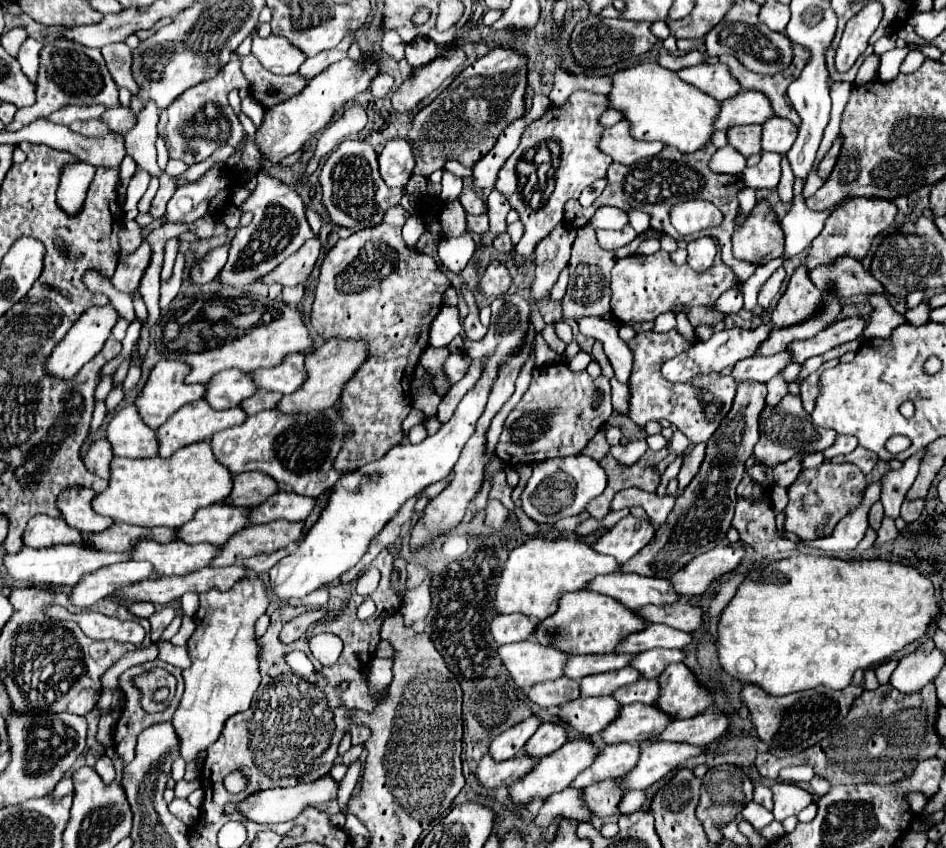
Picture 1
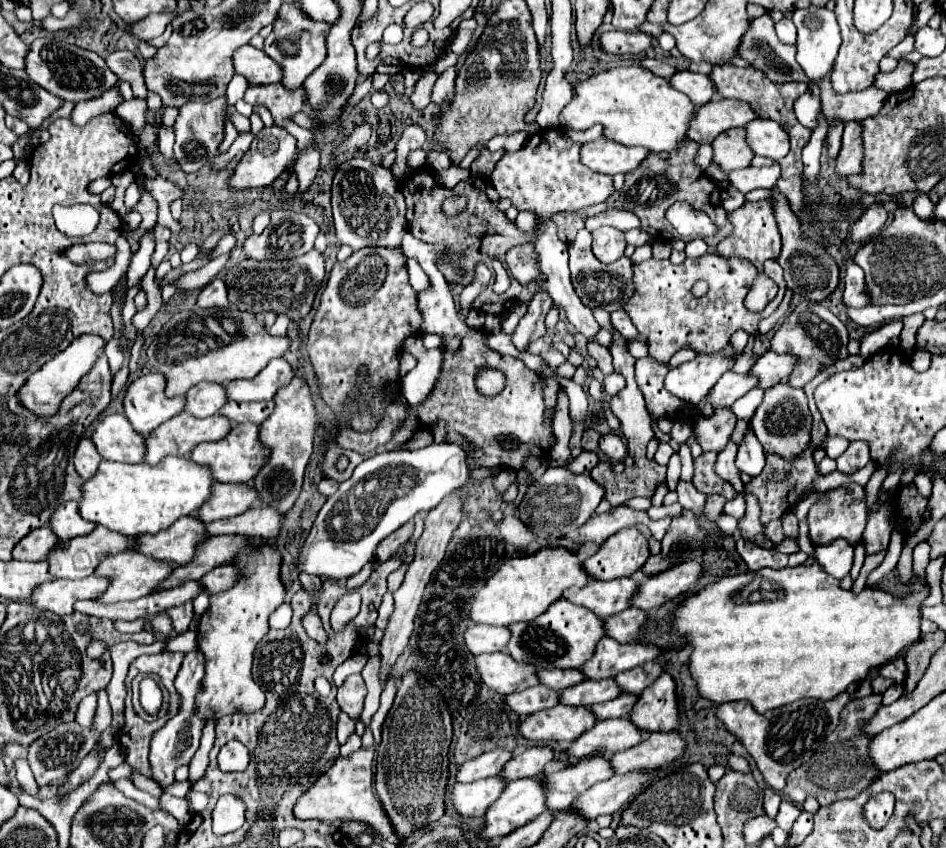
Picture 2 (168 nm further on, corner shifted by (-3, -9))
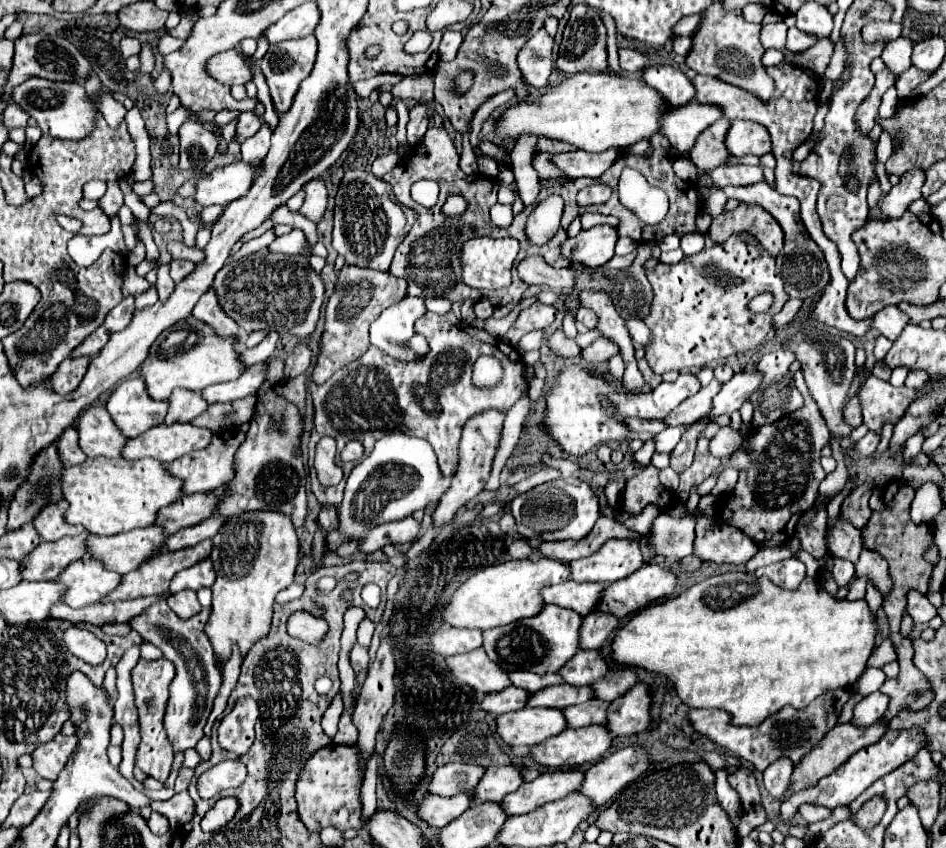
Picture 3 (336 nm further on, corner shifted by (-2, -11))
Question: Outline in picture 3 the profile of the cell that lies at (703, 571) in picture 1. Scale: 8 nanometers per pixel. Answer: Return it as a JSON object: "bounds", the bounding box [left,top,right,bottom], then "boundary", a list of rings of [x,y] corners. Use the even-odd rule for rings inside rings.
{"bounds":[595,564,677,618],"boundary":[[[645,564],[635,572],[635,576],[627,576],[627,580],[617,580],[603,590],[603,596],[595,610],[607,612],[619,618],[625,618],[639,608],[655,602],[657,598],[669,596],[677,586],[677,578],[667,566]]]}

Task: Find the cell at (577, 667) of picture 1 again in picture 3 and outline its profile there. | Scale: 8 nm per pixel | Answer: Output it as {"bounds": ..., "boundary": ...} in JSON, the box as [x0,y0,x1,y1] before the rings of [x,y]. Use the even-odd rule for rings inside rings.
{"bounds":[509,672,563,692],"boundary":[[[509,672],[509,680],[511,680],[511,684],[515,684],[515,686],[527,690],[527,692],[535,692],[535,690],[541,690],[545,686],[563,682],[563,678],[559,674],[539,676],[539,674],[533,674],[533,672]]]}

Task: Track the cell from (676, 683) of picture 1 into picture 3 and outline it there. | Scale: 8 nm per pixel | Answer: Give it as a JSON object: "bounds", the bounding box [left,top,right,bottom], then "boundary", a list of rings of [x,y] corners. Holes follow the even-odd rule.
{"bounds":[605,684,651,736],"boundary":[[[635,684],[629,692],[613,700],[607,708],[605,728],[611,736],[631,736],[643,732],[651,724],[649,690],[645,684]]]}

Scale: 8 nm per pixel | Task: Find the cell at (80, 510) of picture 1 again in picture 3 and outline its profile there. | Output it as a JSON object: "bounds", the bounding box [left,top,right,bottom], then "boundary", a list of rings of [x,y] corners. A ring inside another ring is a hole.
{"bounds":[33,500,85,542],"boundary":[[[57,500],[53,504],[43,506],[39,514],[33,518],[33,526],[37,534],[41,536],[41,540],[53,542],[63,536],[79,536],[85,530],[83,526],[67,524],[63,520],[63,508],[67,508],[67,504],[63,504],[63,500]]]}

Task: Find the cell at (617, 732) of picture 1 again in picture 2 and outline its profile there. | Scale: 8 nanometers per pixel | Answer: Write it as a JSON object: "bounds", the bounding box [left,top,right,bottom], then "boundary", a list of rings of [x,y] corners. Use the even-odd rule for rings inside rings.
{"bounds":[568,718,642,758],"boundary":[[[616,718],[616,720],[600,720],[596,728],[588,730],[588,734],[582,734],[572,748],[568,750],[570,756],[576,758],[588,758],[588,756],[606,756],[632,748],[642,742],[642,730],[630,722],[628,718]]]}

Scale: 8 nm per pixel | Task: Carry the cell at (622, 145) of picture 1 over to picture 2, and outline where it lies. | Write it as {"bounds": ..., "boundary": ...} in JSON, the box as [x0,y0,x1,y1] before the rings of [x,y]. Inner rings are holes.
{"bounds":[582,138,650,174],"boundary":[[[608,138],[582,144],[582,162],[600,174],[626,174],[648,156],[650,150],[630,148]]]}

